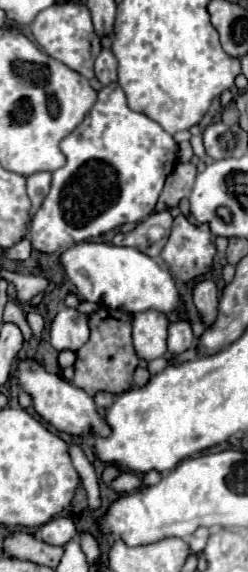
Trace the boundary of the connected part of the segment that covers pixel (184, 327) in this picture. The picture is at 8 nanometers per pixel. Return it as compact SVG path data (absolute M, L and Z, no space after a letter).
M177 320L169 326L167 336L167 354L181 354L195 346L195 336L191 332L191 324L187 320Z

